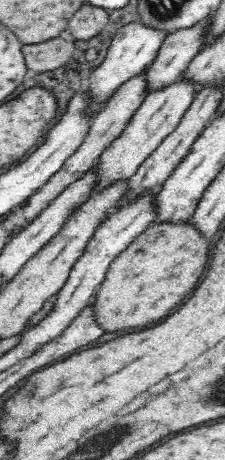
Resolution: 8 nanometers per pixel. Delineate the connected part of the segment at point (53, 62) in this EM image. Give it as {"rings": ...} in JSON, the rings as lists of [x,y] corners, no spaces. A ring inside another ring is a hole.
{"rings":[[[61,37],[51,39],[47,43],[23,45],[27,67],[33,73],[45,73],[45,71],[53,71],[53,69],[67,65],[73,51],[75,51],[75,45],[67,39],[61,39]]]}

